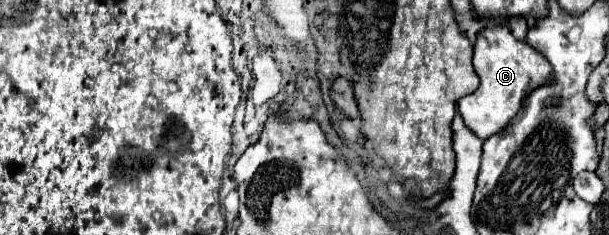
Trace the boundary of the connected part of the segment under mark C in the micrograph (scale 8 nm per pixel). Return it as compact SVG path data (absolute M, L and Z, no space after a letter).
M504 24L486 28L478 34L474 46L474 70L480 78L480 86L476 92L458 100L458 112L462 114L466 128L470 128L480 140L502 132L520 110L524 96L554 80L550 62L526 42L516 40Z

